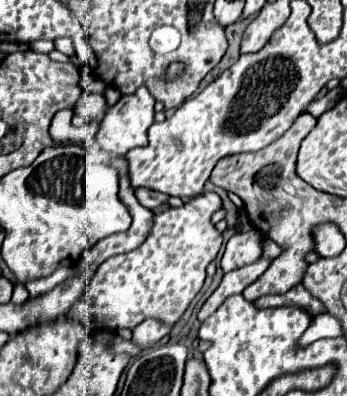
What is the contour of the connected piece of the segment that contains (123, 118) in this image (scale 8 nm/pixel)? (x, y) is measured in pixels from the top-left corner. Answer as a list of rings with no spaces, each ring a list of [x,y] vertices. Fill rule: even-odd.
[[[138,87],[136,93],[132,95],[122,95],[104,115],[104,119],[100,121],[100,129],[96,133],[96,141],[98,145],[108,151],[112,157],[120,157],[126,155],[130,149],[134,147],[142,147],[148,143],[146,131],[148,127],[154,123],[154,99],[148,93],[146,87]]]

